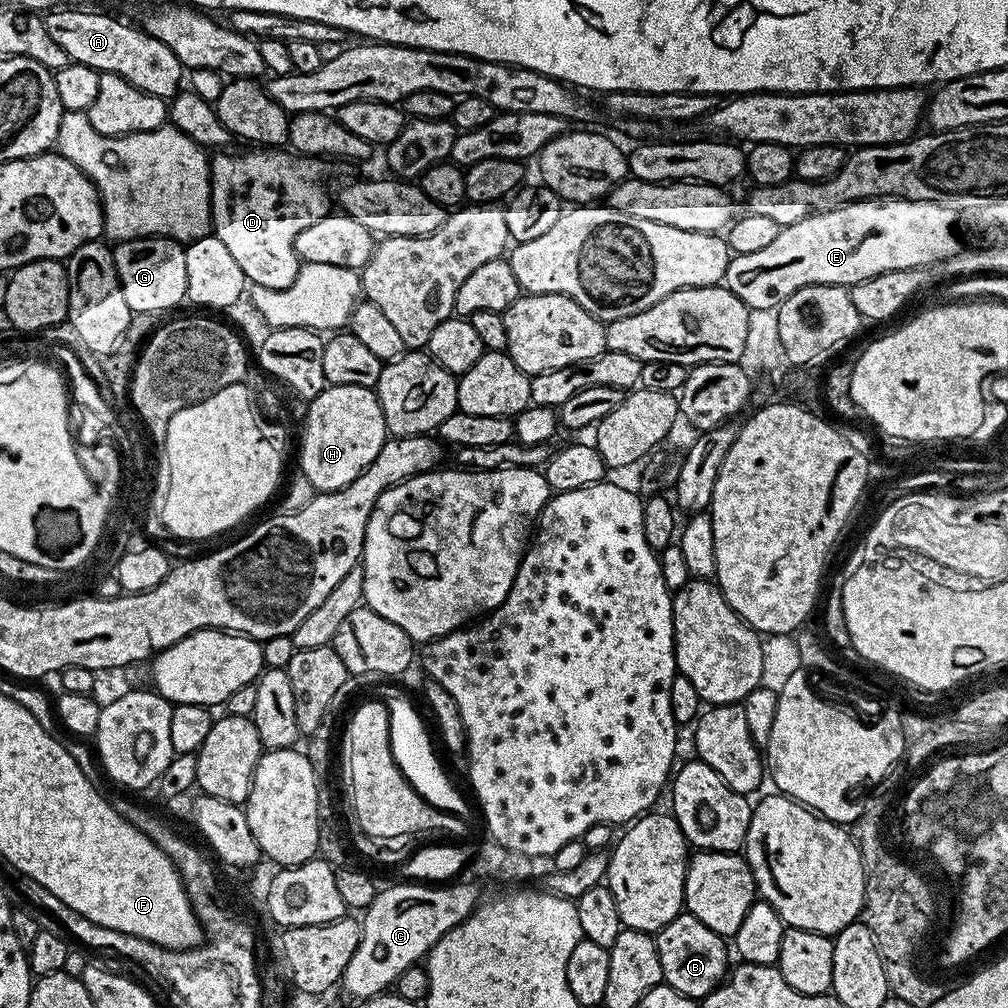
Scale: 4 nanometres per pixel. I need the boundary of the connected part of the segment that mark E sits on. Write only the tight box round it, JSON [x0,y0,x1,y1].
[723,198,962,310]

